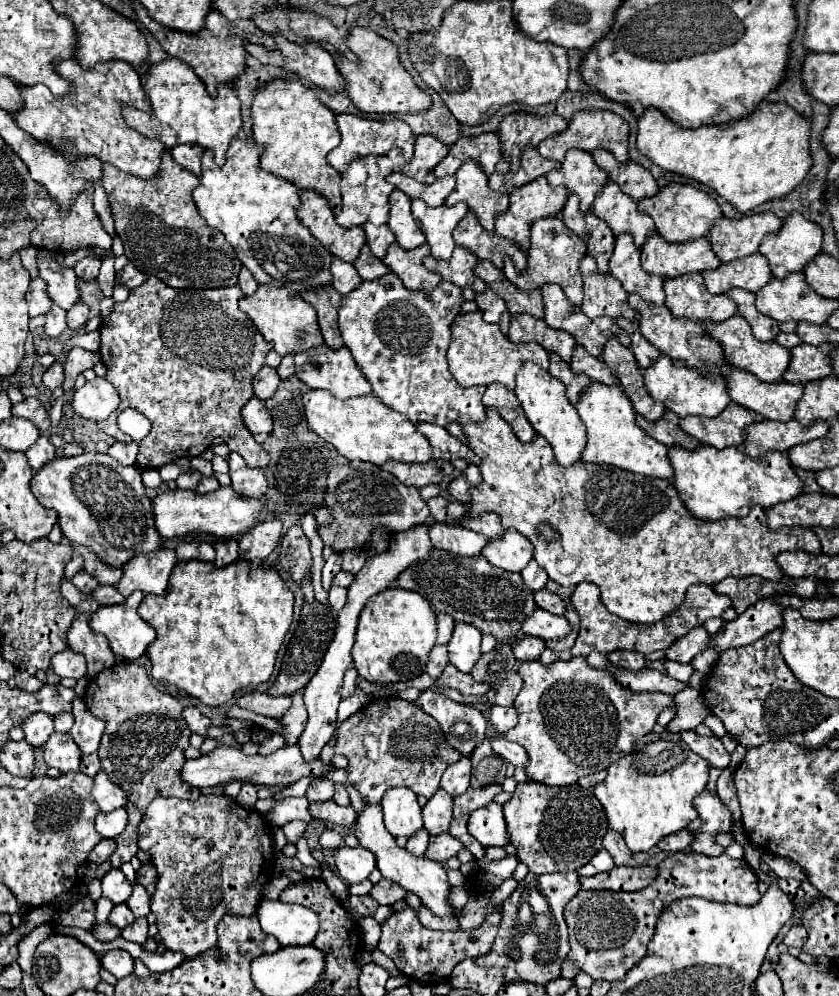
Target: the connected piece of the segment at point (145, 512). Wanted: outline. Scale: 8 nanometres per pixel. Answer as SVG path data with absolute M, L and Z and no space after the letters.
M83 453L77 457L55 457L41 471L35 471L31 479L31 491L43 507L55 509L59 515L59 527L71 543L91 547L107 565L123 567L131 557L151 553L163 547L161 535L155 529L151 499L145 495L139 467L117 467L117 461L103 453Z

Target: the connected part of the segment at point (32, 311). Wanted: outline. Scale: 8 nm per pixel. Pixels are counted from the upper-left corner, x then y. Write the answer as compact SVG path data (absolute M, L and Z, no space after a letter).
M31 279L29 283L29 291L27 291L27 305L29 305L29 315L37 317L37 315L45 315L51 309L51 299L45 291L45 283L41 283L41 279Z

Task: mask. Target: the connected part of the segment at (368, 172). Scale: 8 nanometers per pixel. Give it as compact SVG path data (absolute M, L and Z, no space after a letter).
M387 155L383 157L365 157L355 159L349 163L349 167L341 173L341 195L343 195L343 209L339 215L335 215L337 223L343 227L351 225L363 225L365 221L371 221L373 225L385 225L389 219L389 195L395 189L391 183L385 181L385 177L393 173L393 163Z

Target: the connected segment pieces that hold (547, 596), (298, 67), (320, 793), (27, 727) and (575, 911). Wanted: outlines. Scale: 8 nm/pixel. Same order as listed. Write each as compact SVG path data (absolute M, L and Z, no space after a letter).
M541 589L535 593L535 601L537 601L537 607L553 613L553 615L563 615L565 613L565 603L561 601L559 595L555 593L549 593L547 589Z
M271 33L271 37L275 39L275 49L267 49L263 45L255 45L255 43L249 43L245 41L245 49L251 57L255 57L259 63L263 65L279 65L279 67L285 67L287 71L315 83L317 87L323 87L327 89L331 95L339 93L339 91L345 91L345 81L343 77L339 75L337 67L333 65L333 57L319 45L319 43L305 43L305 45L297 45L297 43L291 43L287 41L285 37L281 37L279 33Z
M317 779L307 789L307 799L309 801L329 801L329 799L333 799L333 793L335 793L335 789L329 779Z
M45 713L31 715L25 723L21 723L21 727L25 731L25 741L31 747L43 747L45 741L49 739L49 735L55 731L53 717L51 715L45 715Z
M691 851L675 853L659 863L657 881L641 891L581 891L565 905L571 949L561 965L561 977L573 979L577 971L583 969L593 979L623 979L625 973L645 957L665 905L683 897L703 897L707 901L751 907L761 899L761 893L757 891L757 875L749 869L747 861L731 859L725 853L707 857Z

